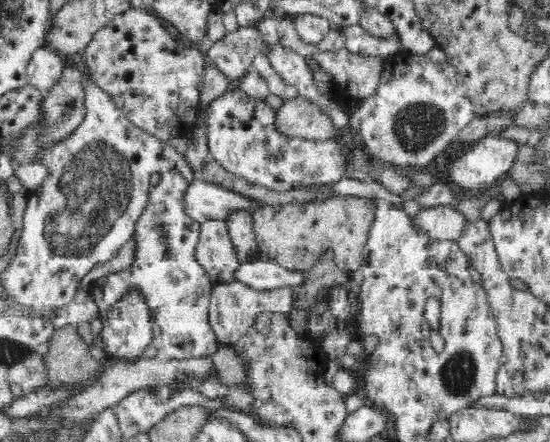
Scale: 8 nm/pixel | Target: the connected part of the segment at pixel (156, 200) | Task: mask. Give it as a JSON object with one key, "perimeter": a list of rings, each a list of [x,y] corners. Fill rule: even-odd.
{"perimeter":[[[176,172],[162,174],[158,184],[149,189],[143,210],[135,221],[132,263],[123,270],[104,274],[91,287],[99,313],[117,302],[127,288],[142,288],[154,310],[152,345],[168,359],[213,357],[222,345],[210,324],[213,287],[196,261],[201,225],[187,211],[187,190],[189,185]]]}

